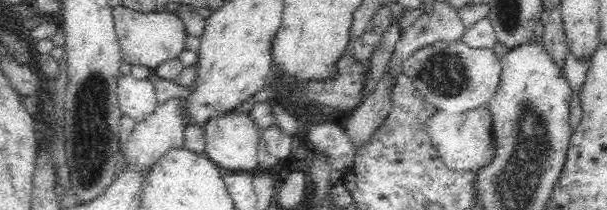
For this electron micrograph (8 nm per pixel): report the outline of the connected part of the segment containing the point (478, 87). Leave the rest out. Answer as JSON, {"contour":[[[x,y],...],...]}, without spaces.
{"contour":[[[462,38],[449,40],[449,42],[441,40],[417,49],[409,58],[406,58],[402,62],[402,74],[413,81],[417,90],[425,96],[425,100],[434,104],[438,109],[457,115],[463,111],[487,105],[493,98],[501,76],[501,61],[493,48],[472,48],[472,45],[465,44]]]}

